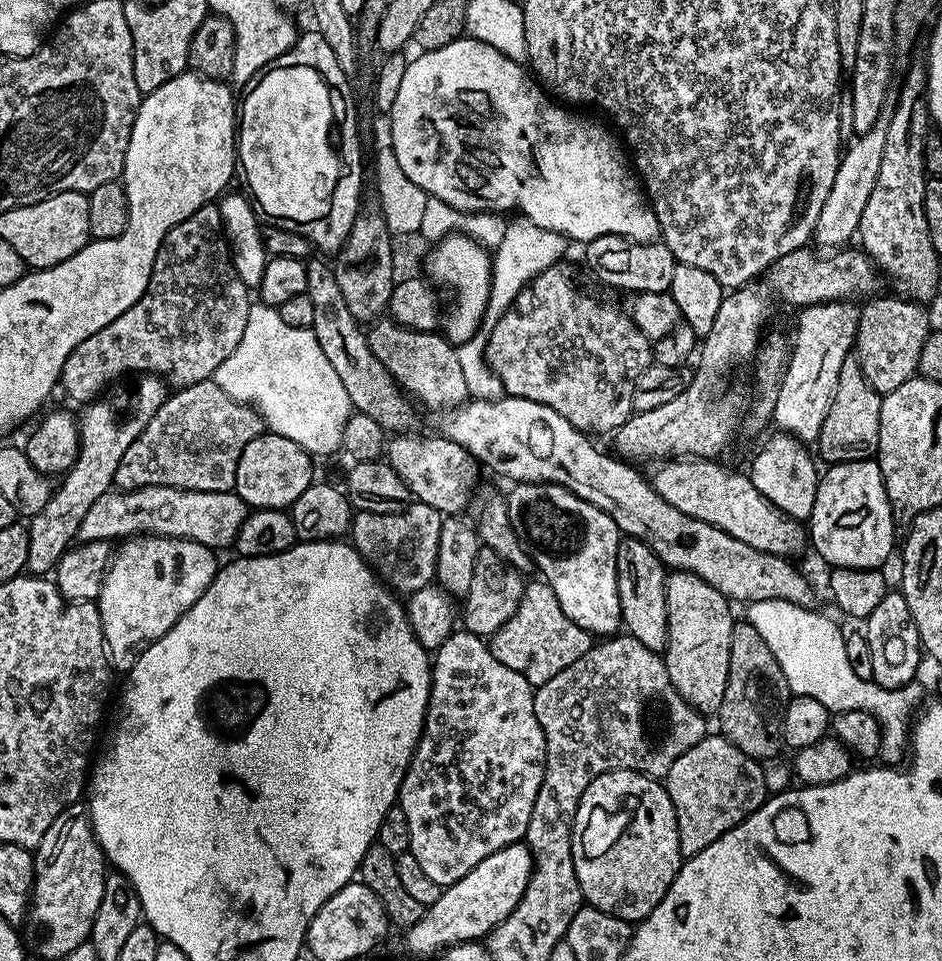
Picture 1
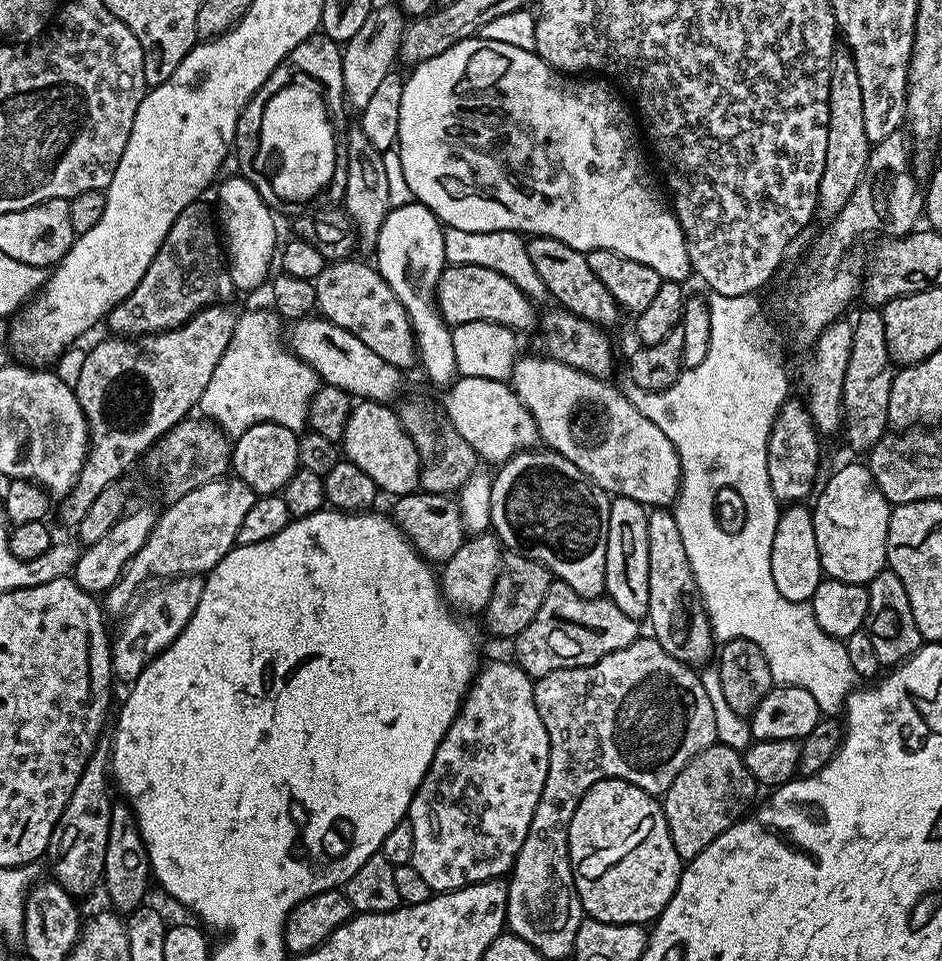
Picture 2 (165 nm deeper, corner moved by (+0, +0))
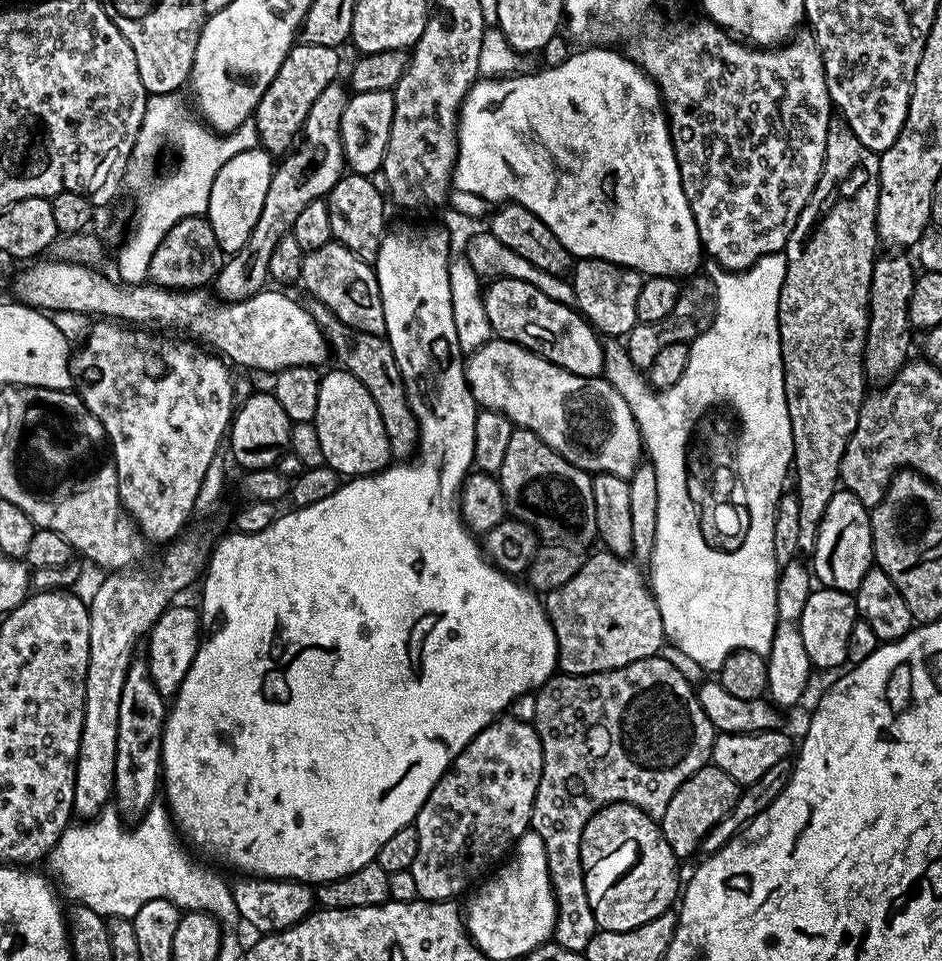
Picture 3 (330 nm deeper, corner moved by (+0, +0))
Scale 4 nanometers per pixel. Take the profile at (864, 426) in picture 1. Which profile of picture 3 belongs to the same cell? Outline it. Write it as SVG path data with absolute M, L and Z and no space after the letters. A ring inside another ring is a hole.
M884 254L879 257L872 271L870 298L868 299L868 328L864 347L864 375L876 386L889 384L910 359L914 329L908 320L910 294L914 294L917 269L904 254Z

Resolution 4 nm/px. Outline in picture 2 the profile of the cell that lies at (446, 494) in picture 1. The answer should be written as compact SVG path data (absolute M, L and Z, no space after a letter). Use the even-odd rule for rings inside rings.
M372 400L357 403L346 422L342 452L351 464L362 470L362 474L374 478L376 487L381 493L389 492L392 498L399 498L420 488L418 450L414 446L414 442L410 442L410 434L406 434L406 430L400 425L399 415L389 405L375 404Z

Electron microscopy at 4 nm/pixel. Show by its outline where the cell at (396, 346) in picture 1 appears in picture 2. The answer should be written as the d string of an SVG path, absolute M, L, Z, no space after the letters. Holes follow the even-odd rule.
M356 259L329 263L315 280L319 315L342 326L342 330L350 330L354 338L362 338L362 342L366 342L366 346L370 346L378 358L386 358L390 366L401 370L415 369L418 364L416 336L402 302L398 302L394 290L390 290L382 274L371 263L363 264Z

